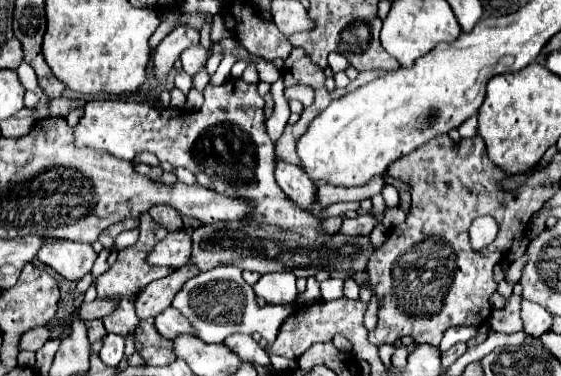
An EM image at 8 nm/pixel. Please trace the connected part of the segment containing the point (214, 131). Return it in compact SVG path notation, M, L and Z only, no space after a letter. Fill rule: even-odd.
M231 76L221 86L209 84L203 94L203 106L197 112L183 114L167 114L167 108L123 100L87 102L85 116L75 126L75 142L77 146L109 150L125 160L133 160L137 152L149 150L161 162L165 160L191 170L201 186L251 200L255 206L253 220L323 240L325 236L317 234L319 220L297 208L275 182L275 144L265 132L265 100L257 92L257 84L247 84L243 78Z

